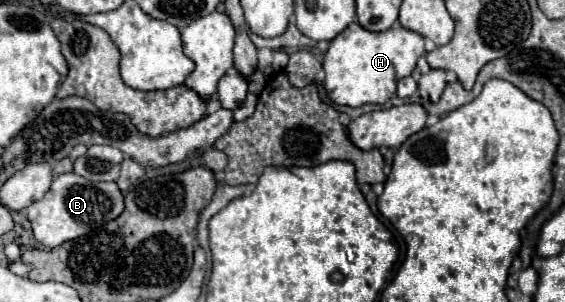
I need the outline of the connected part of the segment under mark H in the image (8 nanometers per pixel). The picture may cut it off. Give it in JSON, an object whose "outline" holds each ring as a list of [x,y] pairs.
{"outline":[[[350,23],[338,37],[330,41],[330,47],[324,55],[322,67],[326,73],[324,87],[328,91],[328,97],[332,103],[348,105],[348,107],[360,107],[366,103],[386,103],[396,93],[396,83],[402,77],[408,77],[418,57],[426,53],[424,49],[424,37],[402,29],[400,25],[372,33],[360,27],[358,23]]]}

